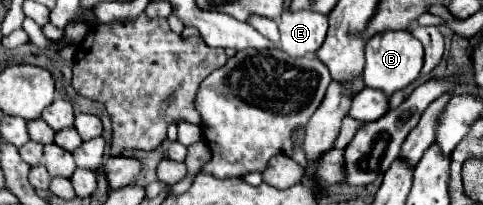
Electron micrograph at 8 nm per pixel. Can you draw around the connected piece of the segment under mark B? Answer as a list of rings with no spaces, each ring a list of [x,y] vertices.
[[[390,30],[376,34],[366,42],[366,66],[362,78],[368,88],[382,90],[386,96],[390,96],[410,86],[420,76],[422,64],[424,64],[422,44],[408,30]]]

